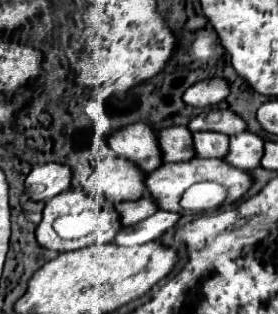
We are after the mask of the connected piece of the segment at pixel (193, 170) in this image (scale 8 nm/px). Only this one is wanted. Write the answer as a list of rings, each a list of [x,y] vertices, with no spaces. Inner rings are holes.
[[[193,158],[193,160],[177,162],[177,164],[161,164],[161,168],[153,170],[151,174],[147,174],[147,178],[145,178],[145,196],[153,198],[159,210],[185,214],[183,208],[179,206],[181,194],[183,194],[189,186],[193,186],[193,184],[197,184],[197,182],[219,182],[221,186],[227,188],[227,202],[235,202],[235,200],[239,200],[239,198],[251,188],[253,178],[249,176],[249,172],[241,172],[241,170],[237,170],[237,168],[231,168],[229,164],[225,164],[225,162],[219,160],[219,158],[213,158],[213,160],[199,160],[199,158]]]

